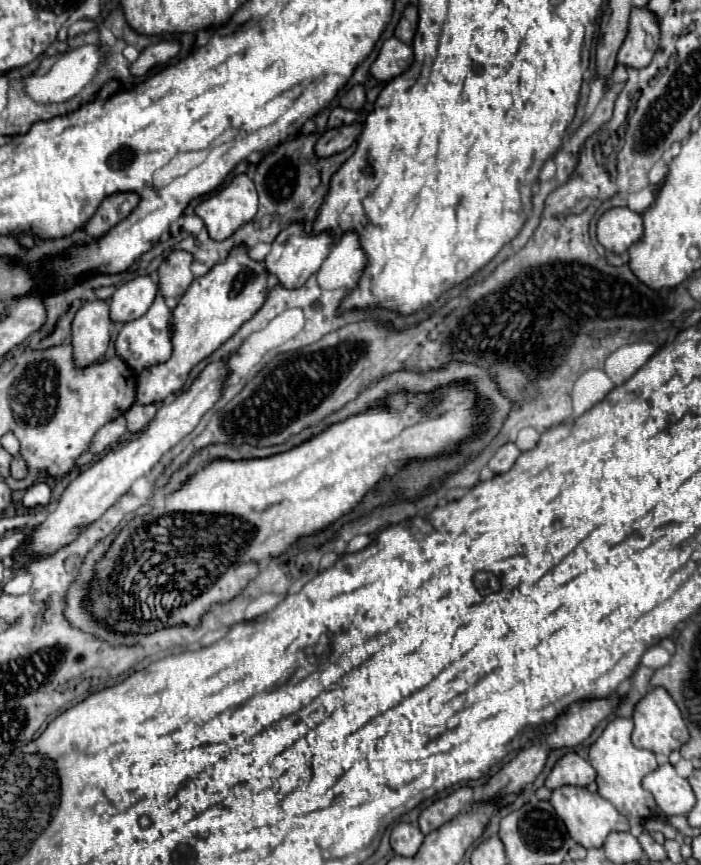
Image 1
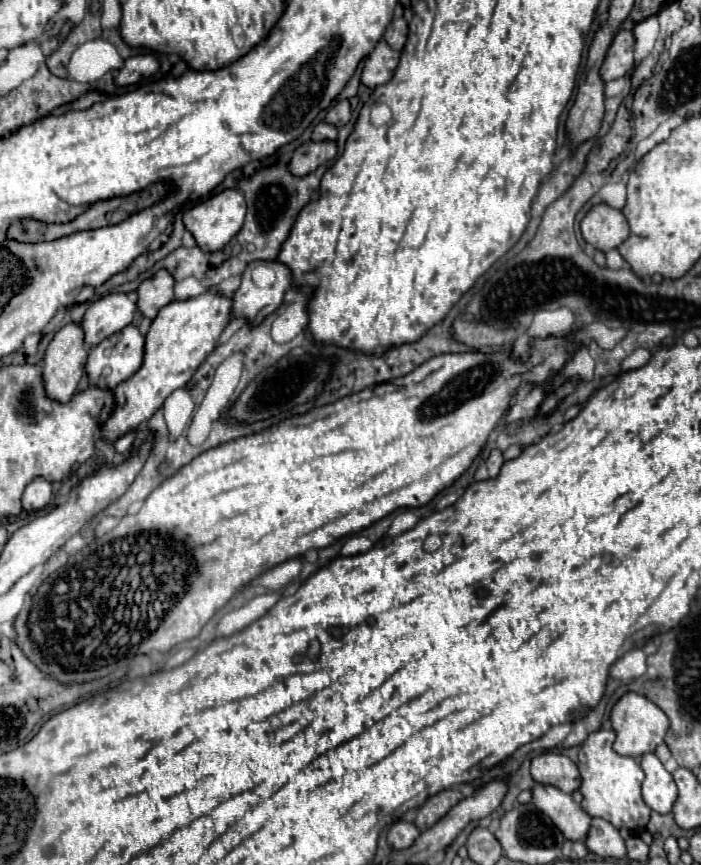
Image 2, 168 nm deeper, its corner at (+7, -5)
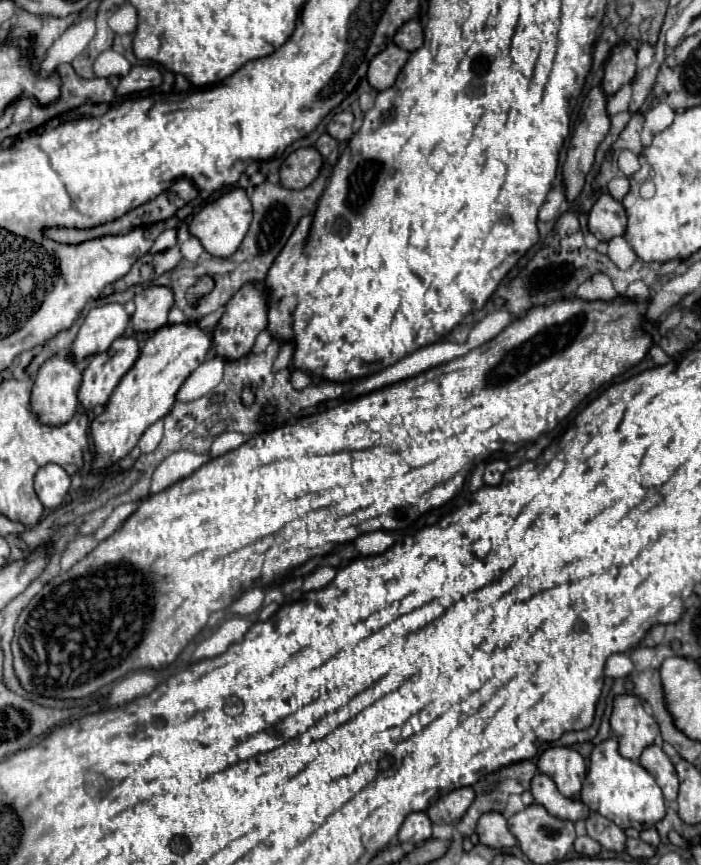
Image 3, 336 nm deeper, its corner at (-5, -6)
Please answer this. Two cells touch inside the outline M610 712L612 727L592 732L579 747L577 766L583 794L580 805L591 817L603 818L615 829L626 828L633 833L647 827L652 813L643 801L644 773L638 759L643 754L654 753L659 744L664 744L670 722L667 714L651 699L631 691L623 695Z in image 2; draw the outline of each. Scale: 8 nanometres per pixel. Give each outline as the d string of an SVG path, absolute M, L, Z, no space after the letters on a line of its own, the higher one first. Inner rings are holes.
M636 692L623 695L610 711L612 730L616 732L613 749L623 756L640 759L643 754L654 753L659 744L664 744L670 730L669 717L651 699Z
M599 729L587 736L579 747L577 766L581 774L580 791L583 794L581 807L594 818L603 818L615 829L626 828L632 833L647 827L652 813L651 808L643 801L641 787L644 779L643 768L638 759L623 756L615 752L613 743L616 732L610 729Z

